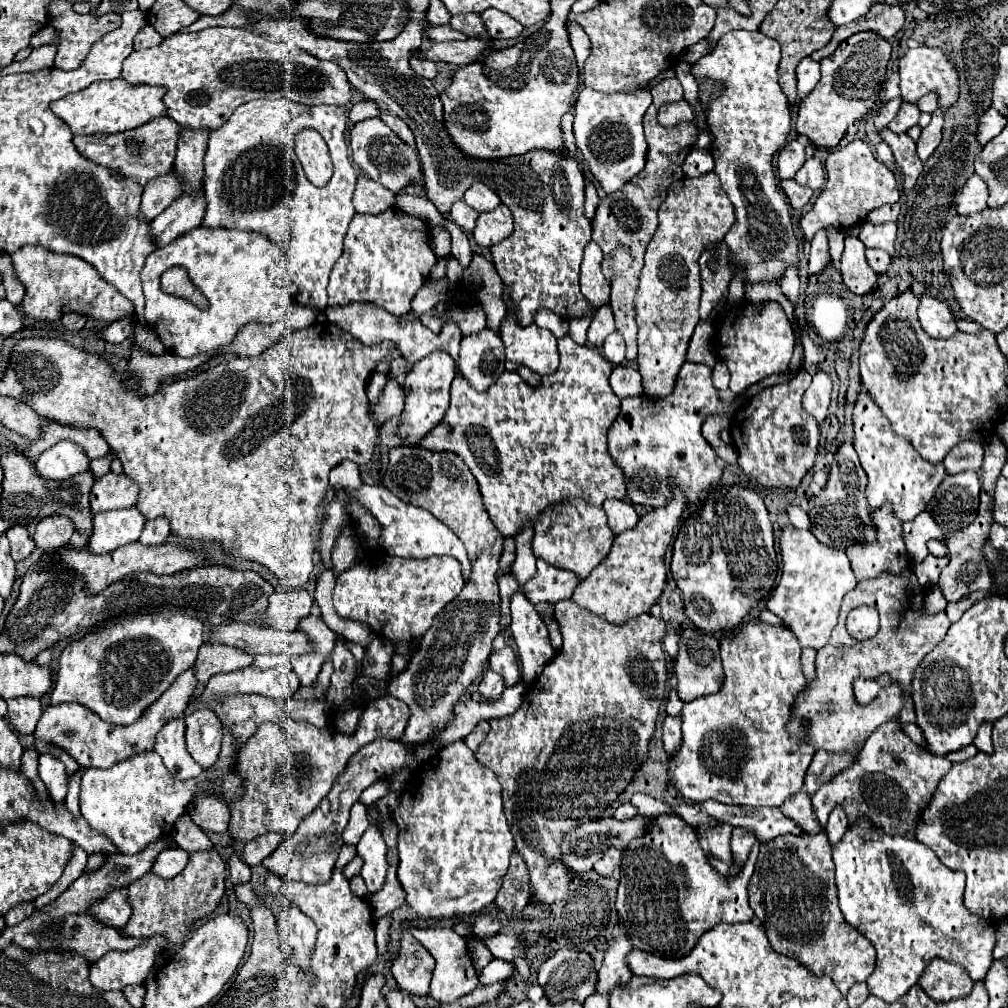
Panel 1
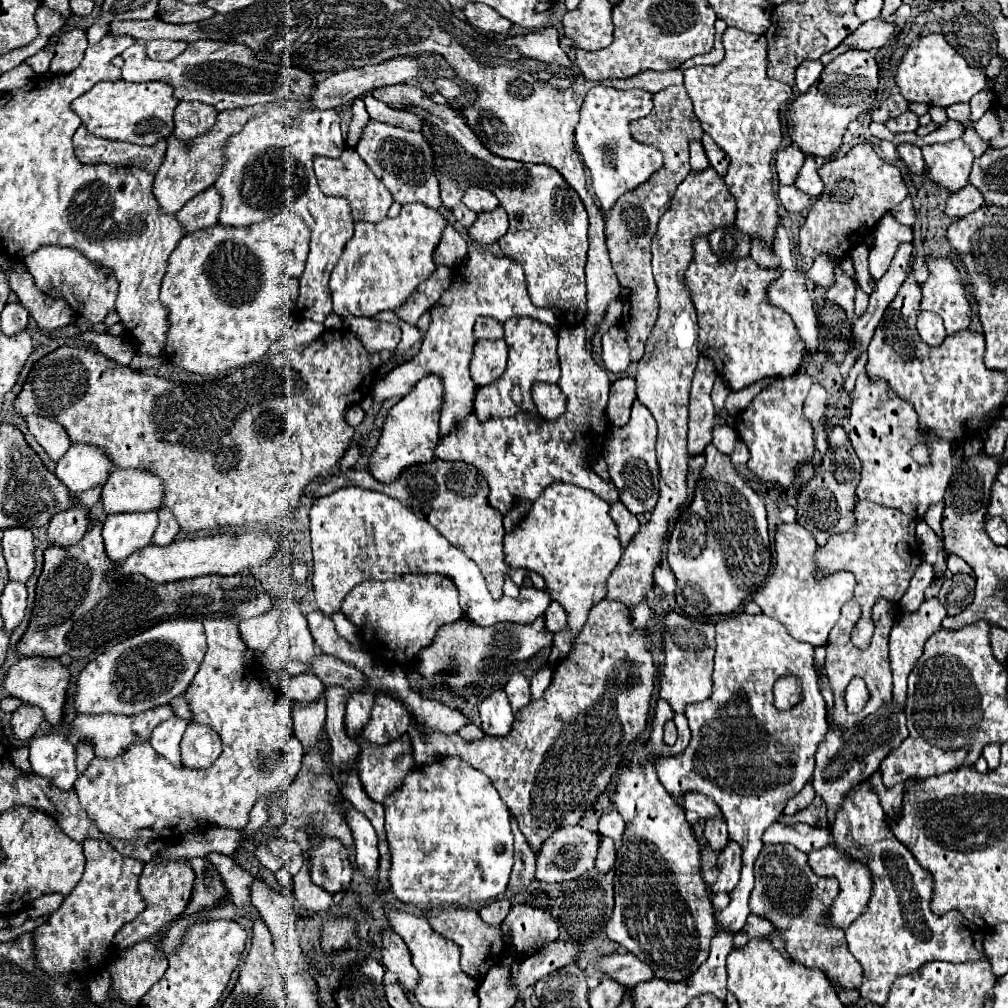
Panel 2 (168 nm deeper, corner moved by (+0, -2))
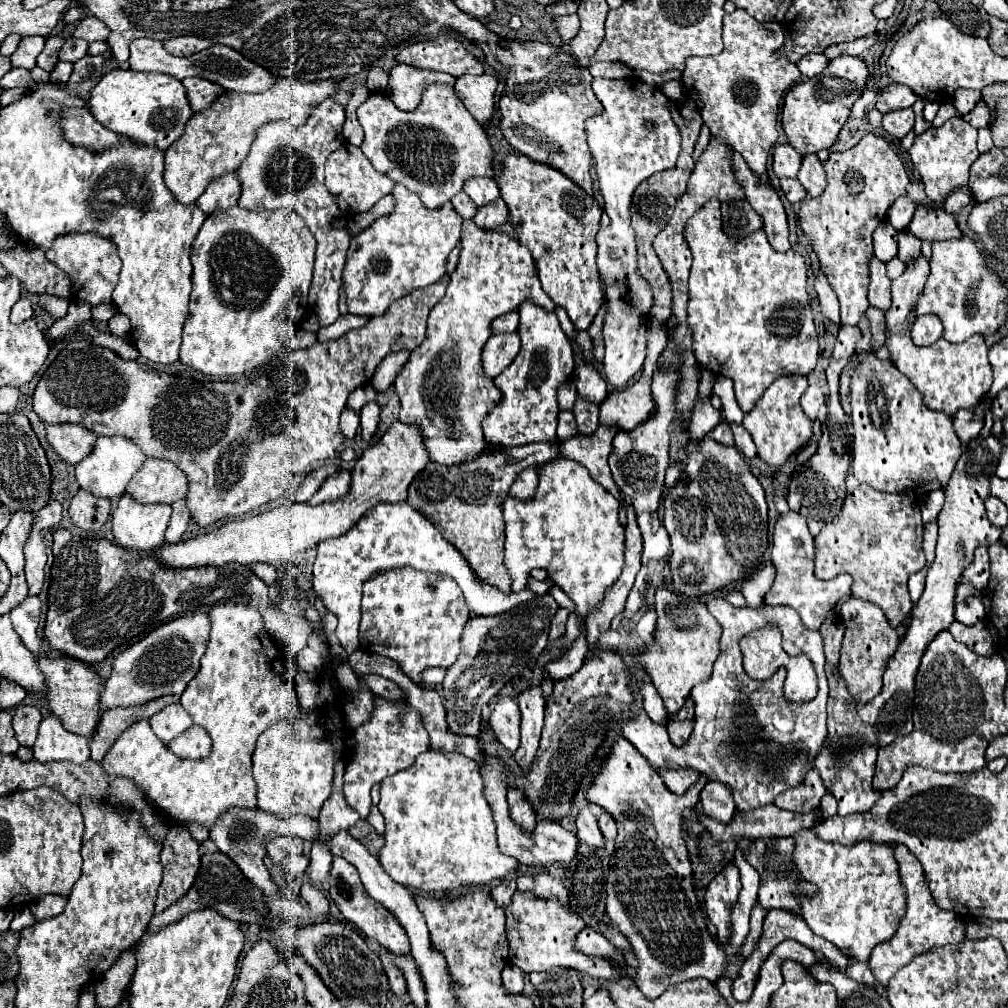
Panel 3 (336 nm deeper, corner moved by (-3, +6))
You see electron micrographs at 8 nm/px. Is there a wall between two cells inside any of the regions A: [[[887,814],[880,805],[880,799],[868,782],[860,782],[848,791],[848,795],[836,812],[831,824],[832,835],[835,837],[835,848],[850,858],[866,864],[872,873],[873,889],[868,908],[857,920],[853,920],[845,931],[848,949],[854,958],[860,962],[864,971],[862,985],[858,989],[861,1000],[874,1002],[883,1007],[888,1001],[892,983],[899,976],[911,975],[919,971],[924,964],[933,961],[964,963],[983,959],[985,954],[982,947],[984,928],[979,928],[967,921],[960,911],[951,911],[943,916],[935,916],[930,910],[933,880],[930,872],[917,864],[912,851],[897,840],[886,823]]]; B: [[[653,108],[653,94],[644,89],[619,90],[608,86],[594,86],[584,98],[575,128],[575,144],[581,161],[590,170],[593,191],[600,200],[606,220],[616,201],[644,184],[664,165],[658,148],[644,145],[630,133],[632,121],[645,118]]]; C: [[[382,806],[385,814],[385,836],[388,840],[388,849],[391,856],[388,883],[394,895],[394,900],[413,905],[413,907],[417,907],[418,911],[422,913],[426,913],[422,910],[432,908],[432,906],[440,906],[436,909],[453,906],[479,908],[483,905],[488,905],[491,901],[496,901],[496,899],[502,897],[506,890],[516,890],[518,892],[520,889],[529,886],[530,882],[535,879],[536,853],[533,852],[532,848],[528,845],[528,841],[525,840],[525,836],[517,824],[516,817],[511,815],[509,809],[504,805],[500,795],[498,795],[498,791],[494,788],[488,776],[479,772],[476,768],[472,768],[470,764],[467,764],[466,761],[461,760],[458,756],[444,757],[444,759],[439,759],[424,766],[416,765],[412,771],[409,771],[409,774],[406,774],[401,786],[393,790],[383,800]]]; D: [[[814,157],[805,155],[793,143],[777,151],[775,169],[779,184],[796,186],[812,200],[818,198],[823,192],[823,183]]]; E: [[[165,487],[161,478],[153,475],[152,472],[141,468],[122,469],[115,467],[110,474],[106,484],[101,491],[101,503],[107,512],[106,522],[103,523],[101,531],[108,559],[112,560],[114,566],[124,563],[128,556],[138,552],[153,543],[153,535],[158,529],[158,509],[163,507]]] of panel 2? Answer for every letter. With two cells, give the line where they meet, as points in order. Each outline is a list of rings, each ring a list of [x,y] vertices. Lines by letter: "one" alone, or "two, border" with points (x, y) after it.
A: one
B: one
C: two, border (510, 814), (513, 864), (506, 886), (507, 889)
D: two, border (807, 155), (795, 175), (793, 185)
E: two, border (157, 511), (151, 509), (147, 511), (107, 514)

